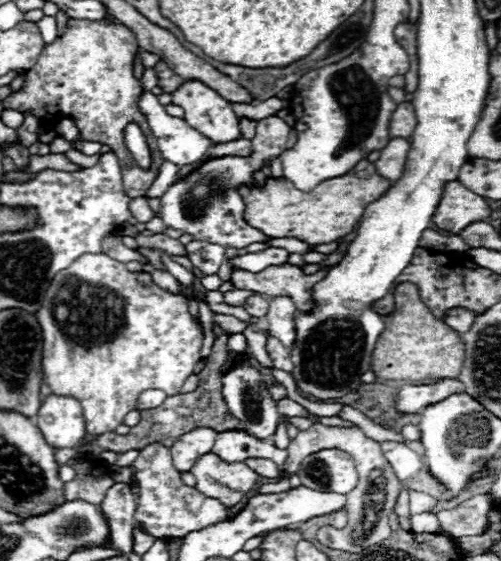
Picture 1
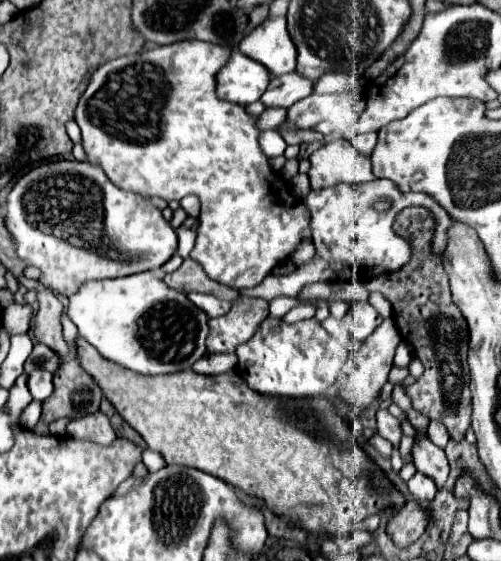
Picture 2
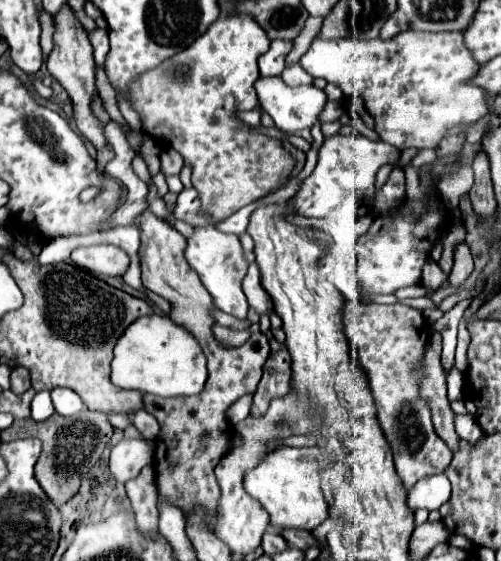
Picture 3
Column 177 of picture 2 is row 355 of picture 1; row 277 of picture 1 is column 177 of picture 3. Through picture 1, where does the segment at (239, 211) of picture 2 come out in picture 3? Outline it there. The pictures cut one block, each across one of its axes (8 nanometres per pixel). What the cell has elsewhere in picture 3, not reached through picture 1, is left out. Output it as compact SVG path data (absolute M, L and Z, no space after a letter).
M250 14L224 16L214 22L208 32L200 36L200 40L194 40L194 44L190 44L184 52L172 56L172 60L166 60L164 64L160 64L160 68L146 72L144 76L140 76L140 80L136 80L136 84L132 84L132 108L140 114L146 132L156 140L162 138L160 142L170 144L180 152L184 162L192 166L192 184L198 190L202 208L216 220L224 220L242 206L276 190L282 178L290 174L294 166L294 158L282 148L282 142L252 132L250 126L234 118L234 112L252 110L258 104L254 90L254 82L260 78L256 60L268 48L270 38Z

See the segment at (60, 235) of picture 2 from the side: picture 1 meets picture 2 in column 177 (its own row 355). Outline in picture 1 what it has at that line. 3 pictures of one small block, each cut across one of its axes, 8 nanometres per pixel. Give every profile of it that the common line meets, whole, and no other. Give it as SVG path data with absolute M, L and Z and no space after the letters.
M248 352L238 354L234 360L234 366L222 376L222 398L228 406L228 410L242 422L242 428L248 434L252 434L260 440L266 440L274 434L274 430L280 422L280 414L276 410L276 400L268 394L264 376L250 364Z

